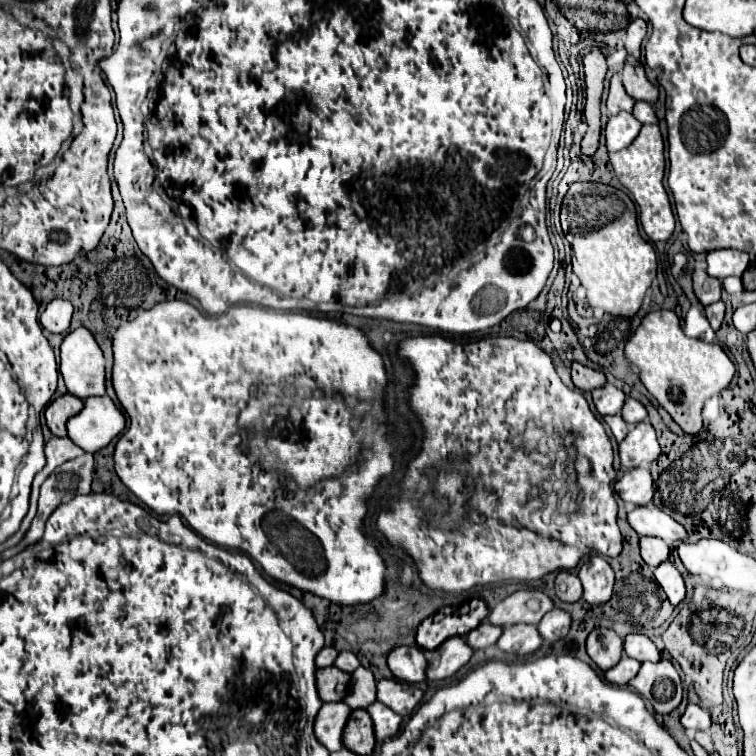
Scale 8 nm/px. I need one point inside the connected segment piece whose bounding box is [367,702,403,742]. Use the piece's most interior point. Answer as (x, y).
(387, 723)

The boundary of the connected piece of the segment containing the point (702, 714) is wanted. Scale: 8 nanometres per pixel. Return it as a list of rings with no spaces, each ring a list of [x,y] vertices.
[[[689,704],[685,714],[681,716],[681,724],[685,726],[687,732],[697,732],[697,730],[709,730],[711,726],[711,716],[705,708],[697,704]]]

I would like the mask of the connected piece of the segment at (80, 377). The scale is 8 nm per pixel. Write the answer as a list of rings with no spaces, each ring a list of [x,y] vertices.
[[[77,328],[63,338],[59,370],[69,394],[81,400],[105,394],[105,358],[87,328]]]

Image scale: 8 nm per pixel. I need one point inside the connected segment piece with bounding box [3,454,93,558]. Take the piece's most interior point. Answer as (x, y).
(69, 480)

